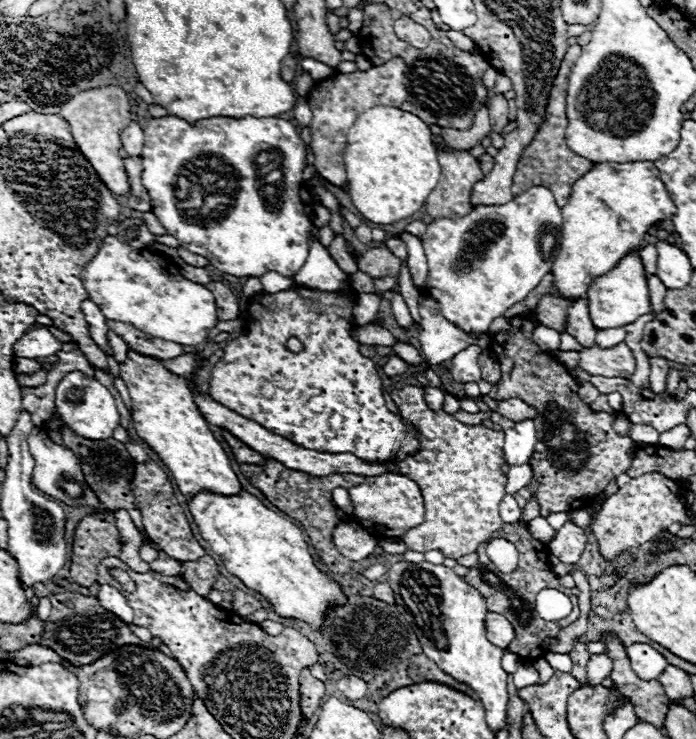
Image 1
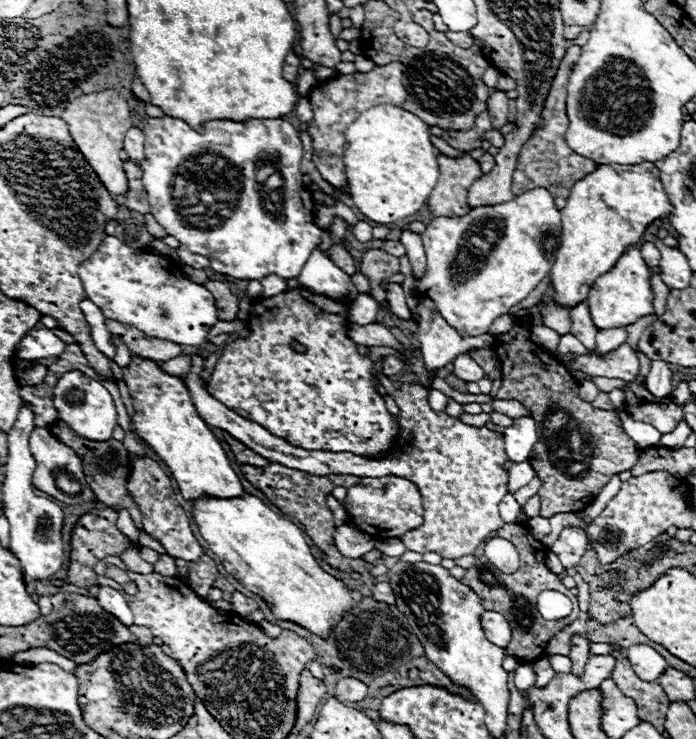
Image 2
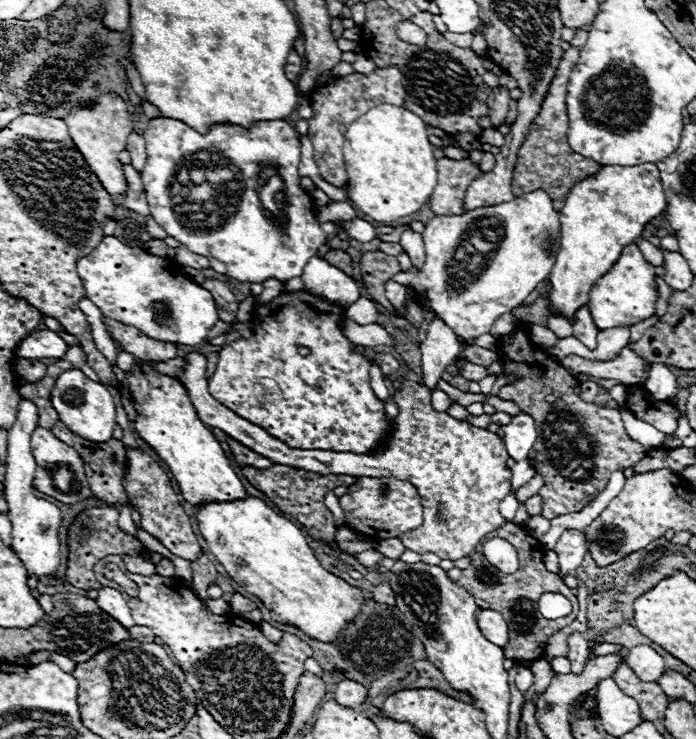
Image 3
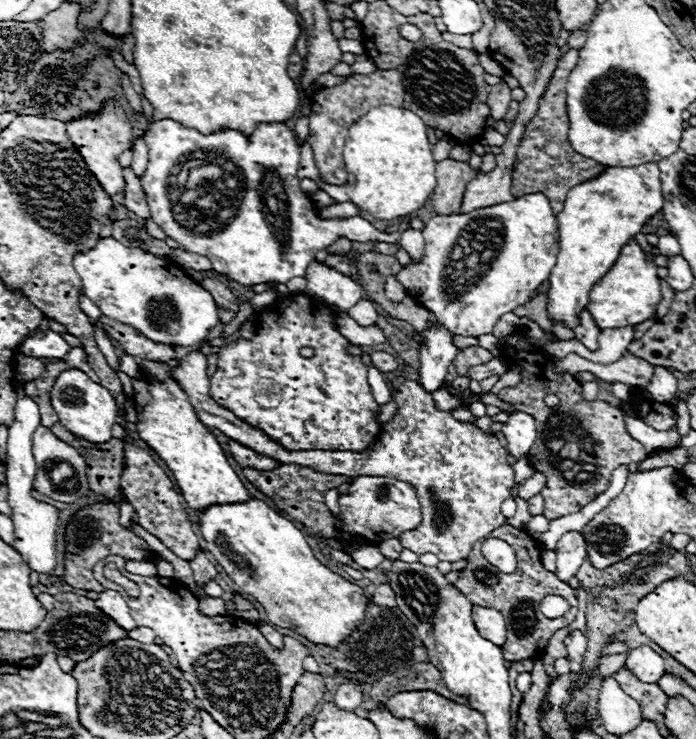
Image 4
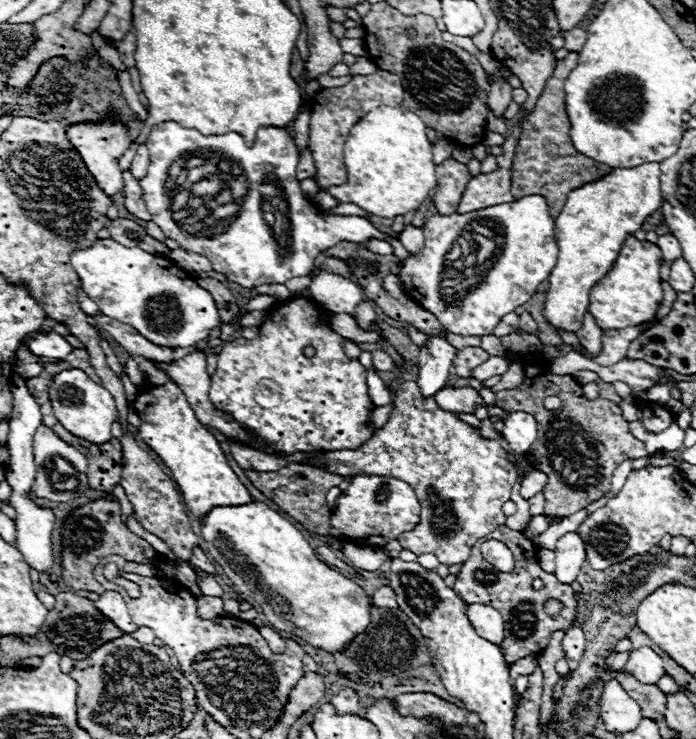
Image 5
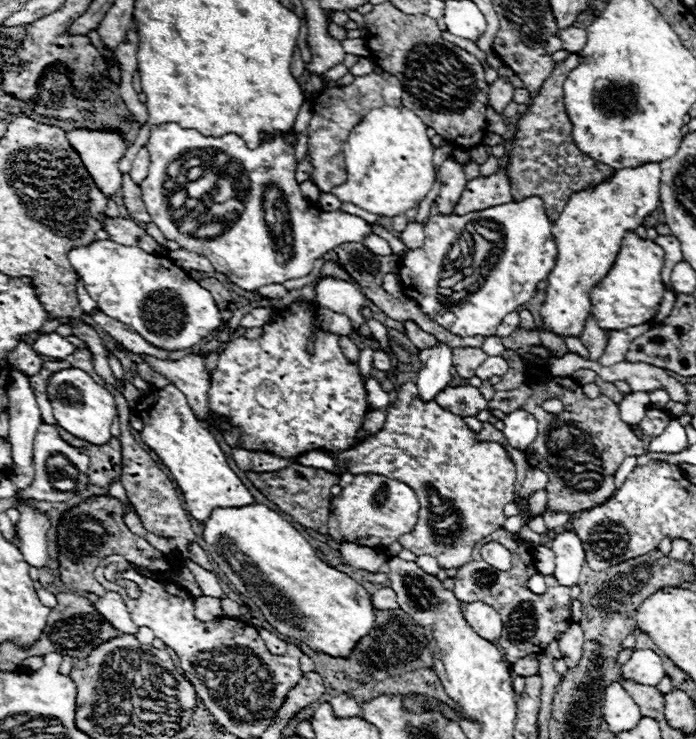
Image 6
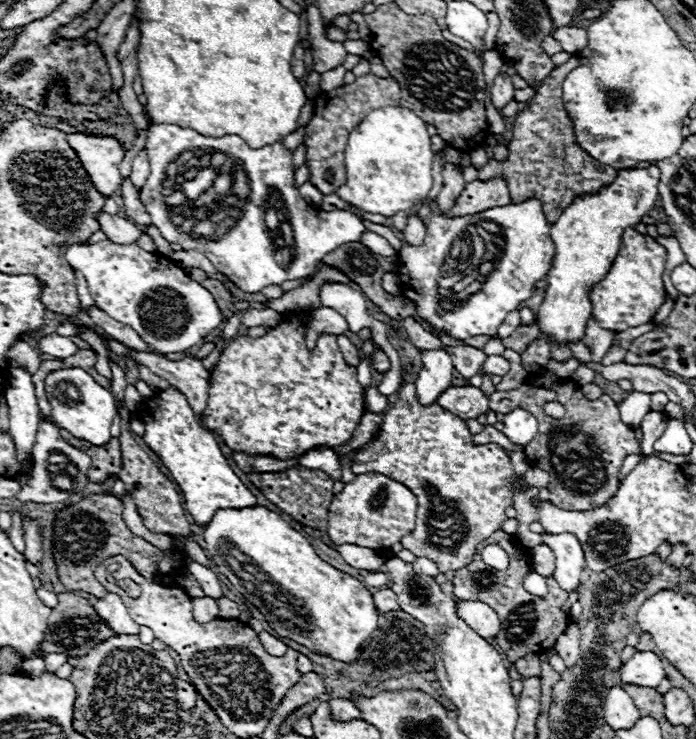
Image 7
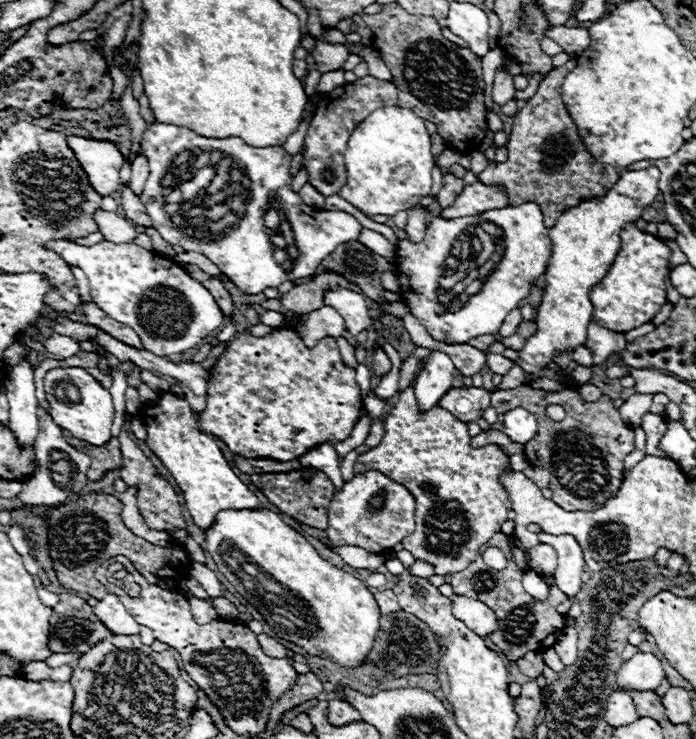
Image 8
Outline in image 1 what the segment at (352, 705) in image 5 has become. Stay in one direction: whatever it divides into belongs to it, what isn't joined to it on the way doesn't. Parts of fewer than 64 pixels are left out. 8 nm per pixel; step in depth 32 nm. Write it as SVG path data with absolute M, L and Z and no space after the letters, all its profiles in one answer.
M344 676L336 682L336 690L348 700L360 700L366 694L366 682L356 678L356 676Z

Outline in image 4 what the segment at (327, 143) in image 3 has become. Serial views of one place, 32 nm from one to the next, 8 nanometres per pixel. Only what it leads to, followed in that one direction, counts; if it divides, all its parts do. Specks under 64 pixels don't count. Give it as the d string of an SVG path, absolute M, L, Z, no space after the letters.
M376 70L374 74L362 76L362 74L352 74L344 84L334 86L334 88L320 88L312 96L312 114L310 114L310 136L308 142L314 150L314 160L316 168L320 172L320 180L326 184L336 184L342 186L346 184L346 170L344 170L344 160L342 160L342 148L344 140L348 136L350 126L362 118L368 110L380 104L390 104L390 106L402 106L404 100L404 86L400 80L400 74L396 70Z

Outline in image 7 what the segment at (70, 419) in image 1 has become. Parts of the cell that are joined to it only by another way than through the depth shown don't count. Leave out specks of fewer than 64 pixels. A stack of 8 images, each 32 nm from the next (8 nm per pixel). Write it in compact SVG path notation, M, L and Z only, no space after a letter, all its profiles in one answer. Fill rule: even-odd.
M82 368L52 370L44 380L44 388L46 388L48 402L52 406L52 418L60 428L68 430L72 436L86 440L94 446L102 446L112 438L110 426L116 416L114 398L110 394L110 390L102 388L86 370L82 370ZM72 390L76 390L76 398L68 396L68 392L72 392Z

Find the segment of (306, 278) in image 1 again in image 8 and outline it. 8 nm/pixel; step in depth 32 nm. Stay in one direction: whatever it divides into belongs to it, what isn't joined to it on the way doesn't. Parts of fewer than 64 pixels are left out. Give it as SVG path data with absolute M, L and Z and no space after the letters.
M346 288L328 290L326 296L324 296L324 302L340 312L340 316L346 322L346 330L352 336L356 336L358 332L362 332L364 328L370 326L372 318L368 316L366 300L364 300L362 294L356 294L356 292L346 290Z

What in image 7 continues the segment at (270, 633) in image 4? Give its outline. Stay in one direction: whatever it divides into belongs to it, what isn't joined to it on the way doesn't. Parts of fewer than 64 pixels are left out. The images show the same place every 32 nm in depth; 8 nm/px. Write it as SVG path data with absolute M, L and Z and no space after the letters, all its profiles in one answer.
M260 632L258 638L260 638L264 650L266 650L268 654L272 654L272 656L284 656L286 650L288 650L286 644L282 644L278 638L274 638L274 636L268 634L268 632Z

